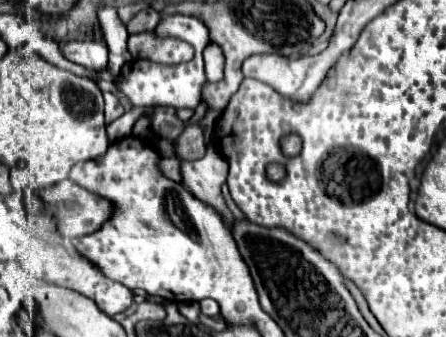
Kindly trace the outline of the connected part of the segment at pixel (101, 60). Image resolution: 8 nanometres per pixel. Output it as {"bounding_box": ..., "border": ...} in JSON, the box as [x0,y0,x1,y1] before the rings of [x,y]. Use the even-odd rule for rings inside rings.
{"bounding_box":[61,41,107,73],"border":[[[63,41],[61,53],[71,63],[77,63],[95,73],[105,71],[107,65],[107,47],[97,41]]]}

